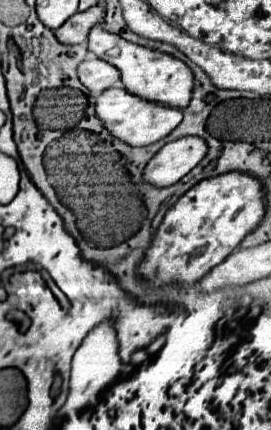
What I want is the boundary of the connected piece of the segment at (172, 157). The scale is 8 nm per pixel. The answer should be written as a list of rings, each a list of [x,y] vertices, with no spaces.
[[[186,136],[164,144],[164,148],[146,164],[144,182],[166,188],[184,178],[206,156],[208,144],[198,136]]]

